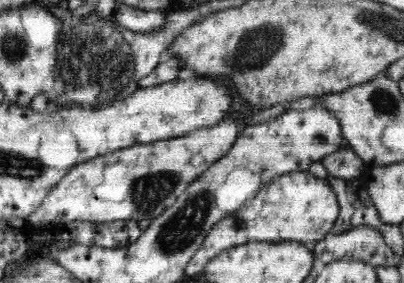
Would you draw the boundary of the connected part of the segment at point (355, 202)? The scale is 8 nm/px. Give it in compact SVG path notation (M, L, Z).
M315 161L307 171L315 177L327 180L337 196L340 213L331 233L342 235L361 225L373 228L383 225L367 187L363 185L369 183L371 168L364 168L361 175L353 179L339 179L331 175L321 161Z

